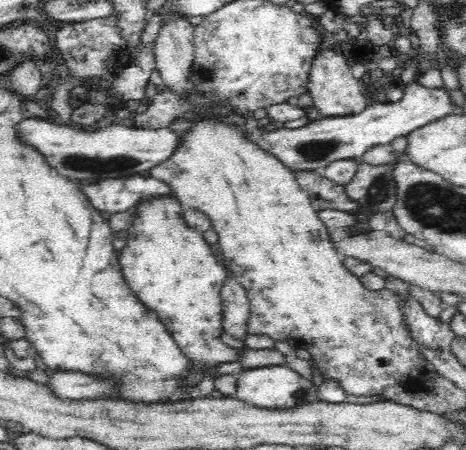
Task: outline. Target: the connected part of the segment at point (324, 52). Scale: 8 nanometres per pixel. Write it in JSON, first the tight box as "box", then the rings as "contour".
{"box":[308,23,370,117],"contour":[[[317,23],[312,26],[312,30],[319,37],[308,76],[308,92],[313,99],[314,106],[324,117],[359,114],[370,101],[365,90],[365,81],[359,81],[353,77],[351,68],[349,68],[349,60],[343,54],[340,44],[323,46],[320,42],[323,30]]]}

